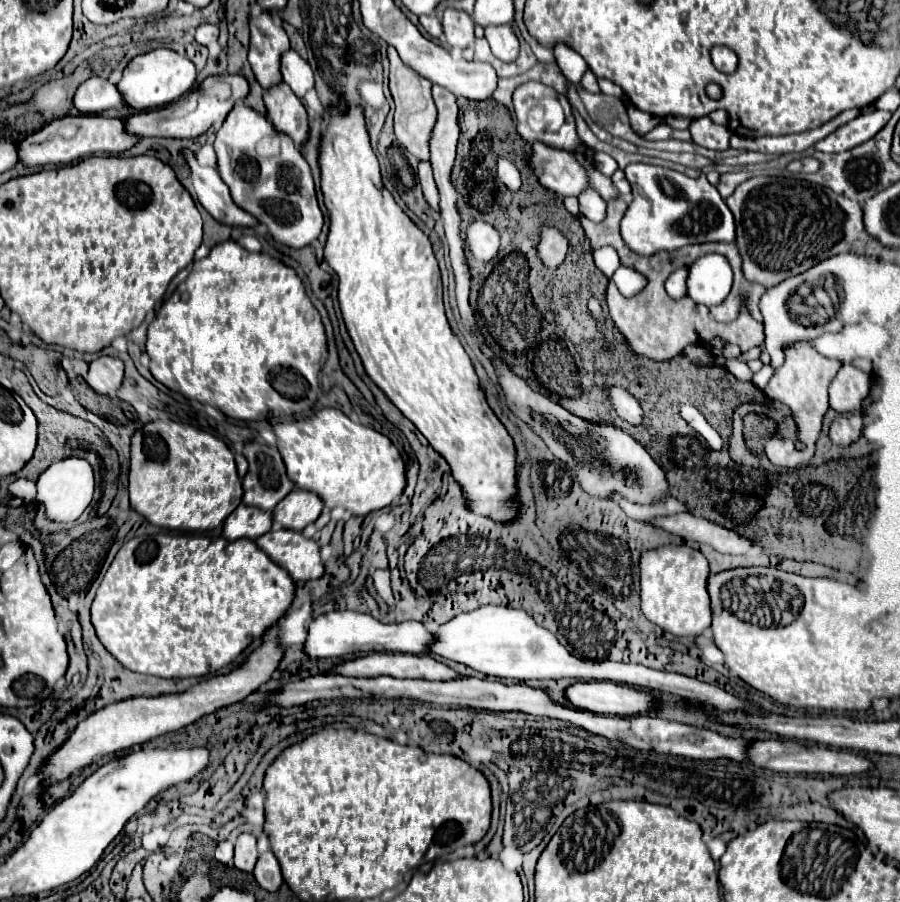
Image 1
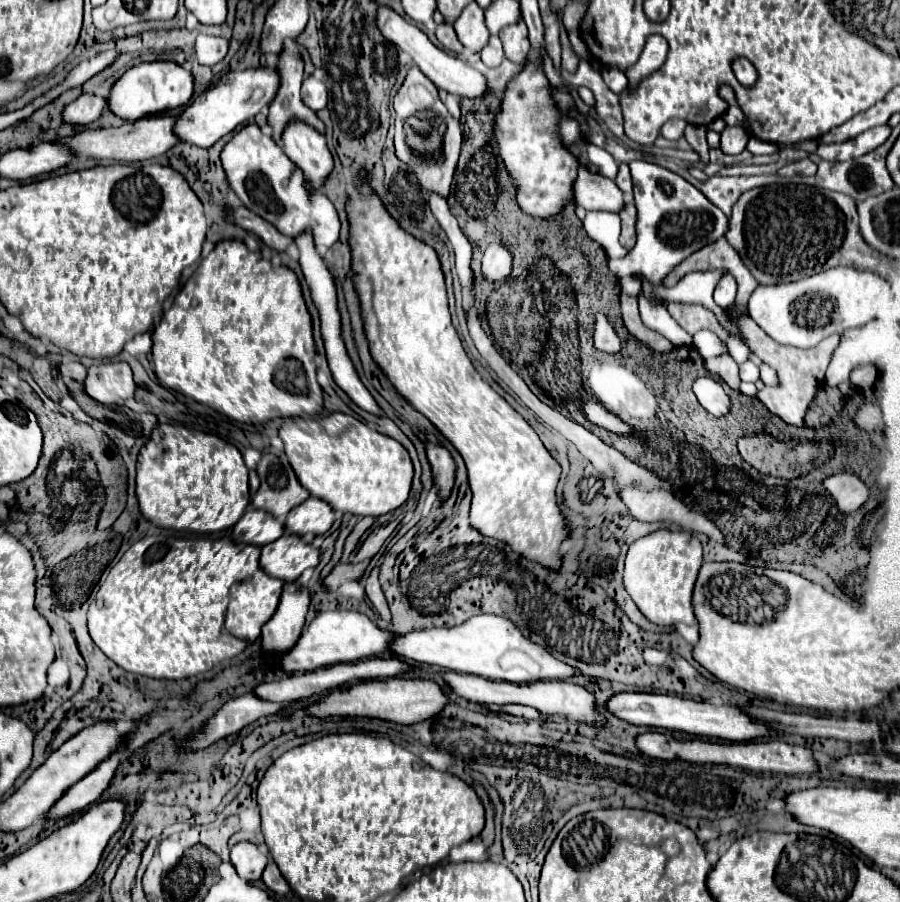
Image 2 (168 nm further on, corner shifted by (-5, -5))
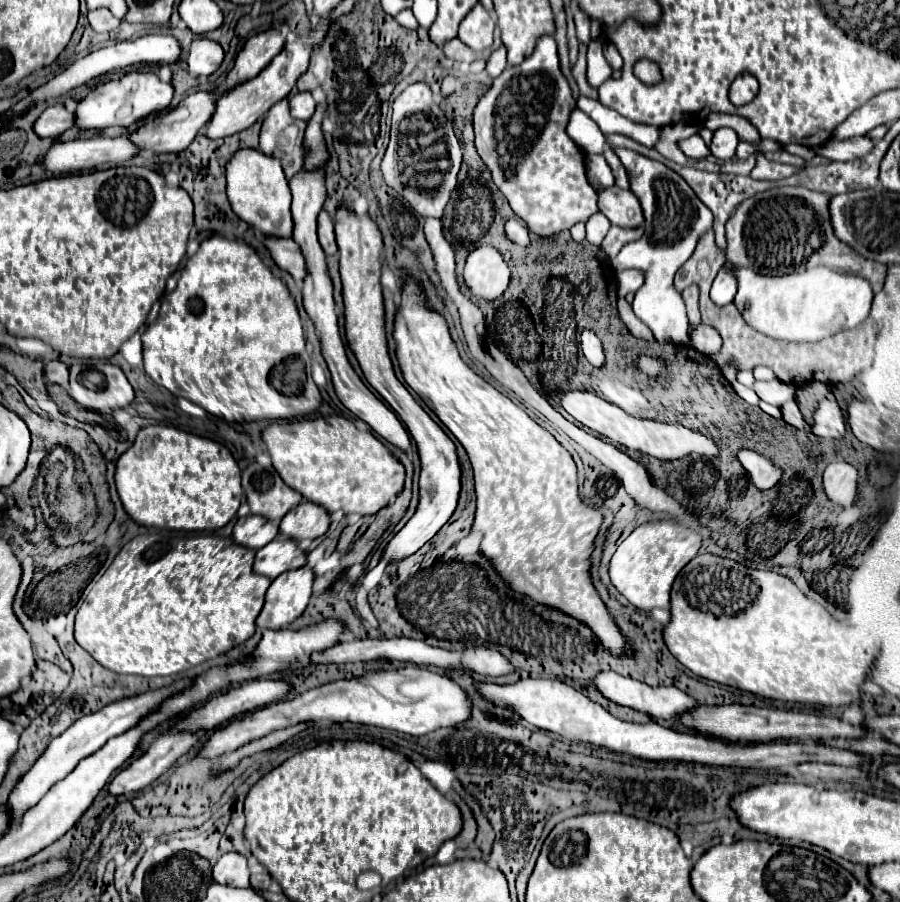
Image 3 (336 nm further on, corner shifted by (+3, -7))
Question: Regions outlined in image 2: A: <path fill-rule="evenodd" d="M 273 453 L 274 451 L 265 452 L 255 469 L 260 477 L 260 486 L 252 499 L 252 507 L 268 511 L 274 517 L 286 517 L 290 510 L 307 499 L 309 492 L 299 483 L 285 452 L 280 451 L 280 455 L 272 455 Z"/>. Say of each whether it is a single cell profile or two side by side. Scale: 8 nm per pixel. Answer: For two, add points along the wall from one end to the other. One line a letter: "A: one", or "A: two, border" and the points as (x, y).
A: one

